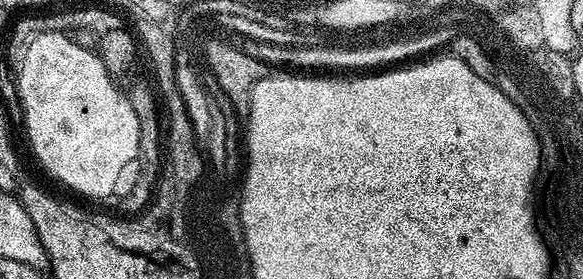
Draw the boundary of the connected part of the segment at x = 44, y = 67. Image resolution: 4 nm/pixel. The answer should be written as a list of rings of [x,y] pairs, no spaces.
[[[45,31],[35,35],[21,52],[22,64],[16,68],[19,101],[24,112],[24,126],[30,131],[54,131],[54,147],[42,147],[38,155],[48,174],[70,175],[70,187],[90,199],[106,199],[118,186],[118,180],[133,164],[140,141],[140,125],[125,90],[117,87],[104,69],[102,58],[81,47],[77,38],[63,31]]]

